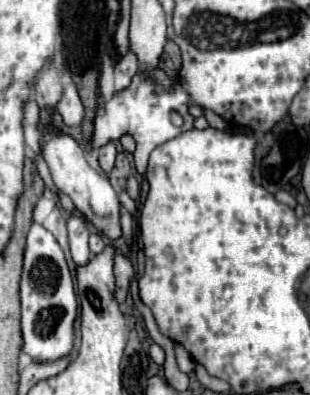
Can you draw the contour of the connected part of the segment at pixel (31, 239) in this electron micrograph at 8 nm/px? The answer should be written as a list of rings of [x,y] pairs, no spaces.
[[[33,223],[27,235],[27,249],[25,249],[25,263],[23,263],[23,279],[21,279],[21,333],[23,333],[23,353],[27,353],[37,363],[51,363],[71,353],[73,339],[75,339],[75,325],[77,319],[77,297],[73,291],[71,273],[63,255],[63,249],[55,241],[55,237],[41,225]]]

